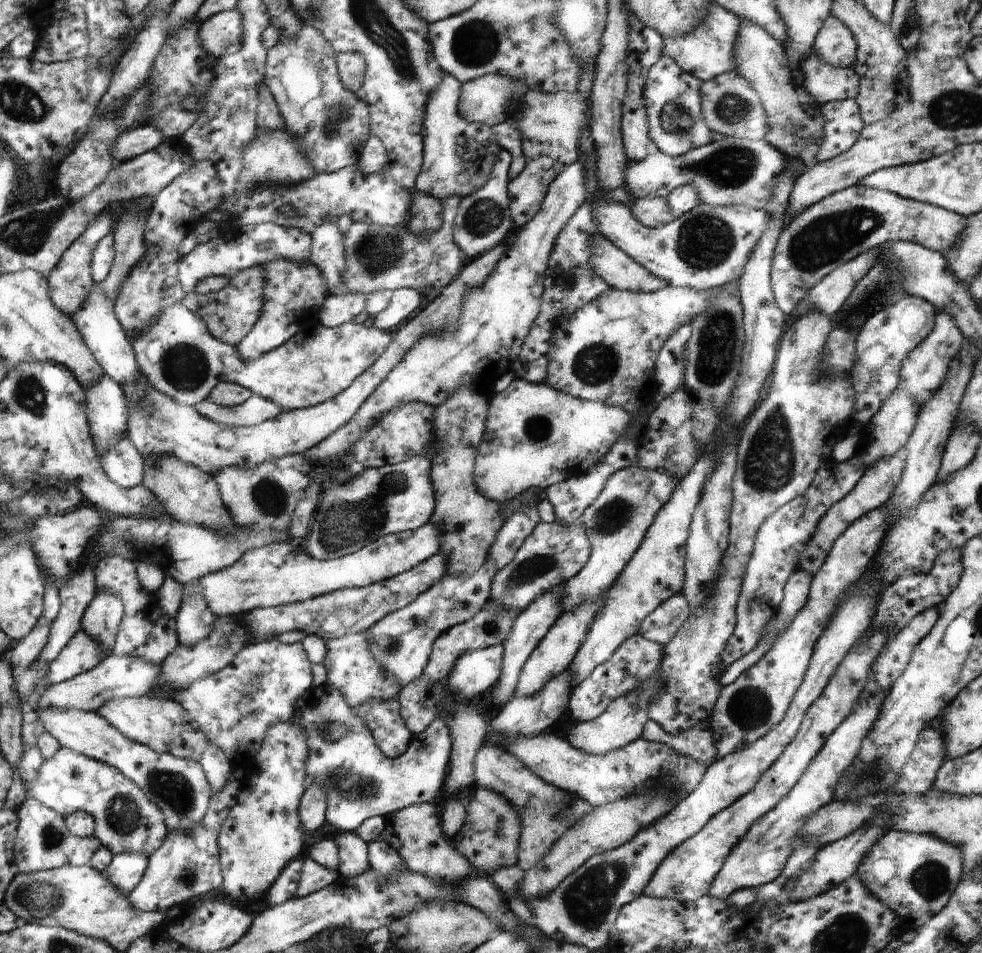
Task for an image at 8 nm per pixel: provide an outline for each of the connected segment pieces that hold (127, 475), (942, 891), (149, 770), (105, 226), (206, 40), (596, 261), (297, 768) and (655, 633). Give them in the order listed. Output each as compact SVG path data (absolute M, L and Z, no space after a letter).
M130 435L124 436L114 448L99 453L106 474L120 486L126 488L141 487L146 480L145 456L134 446Z
M890 828L884 836L878 838L877 844L870 848L868 855L864 856L857 873L870 894L874 894L882 904L888 906L896 914L898 923L896 935L902 935L922 928L949 903L950 896L954 894L958 883L961 882L964 871L962 850L958 846L952 846L928 834L914 834L914 832Z
M50 708L41 712L40 716L46 728L63 747L114 765L134 780L144 790L146 796L165 812L170 832L176 830L186 832L188 828L200 824L206 818L215 792L201 761L186 760L174 754L158 752L157 749L150 748L150 745L142 744L120 732L99 712Z
M106 212L96 224L91 224L88 230L66 251L62 262L52 271L50 279L50 294L54 299L54 304L73 317L88 300L90 290L96 286L96 279L93 275L94 255L102 240L110 233L114 233L114 216Z
M238 9L220 12L202 23L202 44L214 58L242 52L244 42L244 12Z
M602 234L596 236L592 268L612 289L634 292L656 292L666 286L664 280L650 274L617 245Z
M296 718L270 726L254 756L258 774L246 777L241 802L224 823L221 859L226 878L223 886L236 900L250 900L264 894L280 878L280 870L302 850L304 830L298 818L298 800L304 794L304 768L310 752L306 740L308 736Z
M682 593L671 596L656 611L645 618L639 634L650 641L665 646L674 638L674 634L678 632L678 628L684 624L684 619L689 614L689 605Z

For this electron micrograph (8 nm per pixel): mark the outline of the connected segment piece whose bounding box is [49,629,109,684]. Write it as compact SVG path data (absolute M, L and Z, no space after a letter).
M82 629L64 648L62 656L50 666L52 670L49 681L51 684L68 682L85 672L90 672L100 666L108 654L104 644L100 644L99 640Z

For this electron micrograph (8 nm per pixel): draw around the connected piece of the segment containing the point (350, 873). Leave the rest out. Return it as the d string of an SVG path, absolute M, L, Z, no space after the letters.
M340 832L337 835L338 872L345 877L354 878L370 868L369 847L356 832Z

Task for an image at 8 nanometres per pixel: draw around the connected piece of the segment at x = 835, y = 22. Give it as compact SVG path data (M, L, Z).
M833 14L816 36L811 55L820 57L824 65L852 67L857 62L857 39L850 29Z

